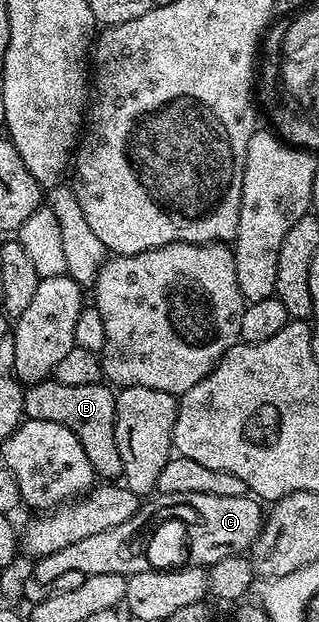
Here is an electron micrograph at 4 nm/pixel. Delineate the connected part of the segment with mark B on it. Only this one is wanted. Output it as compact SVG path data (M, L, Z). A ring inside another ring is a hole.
M54 377L32 383L23 392L23 413L26 418L37 421L57 421L65 425L81 441L81 449L85 449L85 457L89 457L89 465L93 465L96 476L103 481L115 481L123 474L121 469L121 453L117 453L117 437L115 436L115 396L116 392L103 383L93 385L61 385Z

